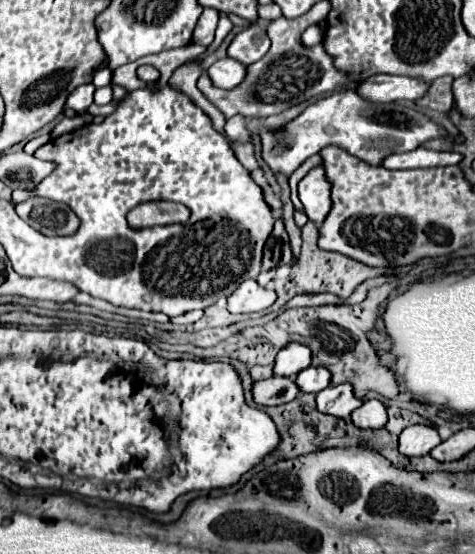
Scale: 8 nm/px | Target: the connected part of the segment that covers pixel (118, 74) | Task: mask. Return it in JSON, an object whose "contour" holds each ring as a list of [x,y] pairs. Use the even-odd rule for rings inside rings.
{"contour":[[[127,64],[127,66],[121,66],[119,70],[113,72],[113,82],[115,84],[121,84],[121,86],[127,86],[127,90],[139,90],[140,88],[150,88],[149,84],[141,82],[135,74],[139,64]]]}

